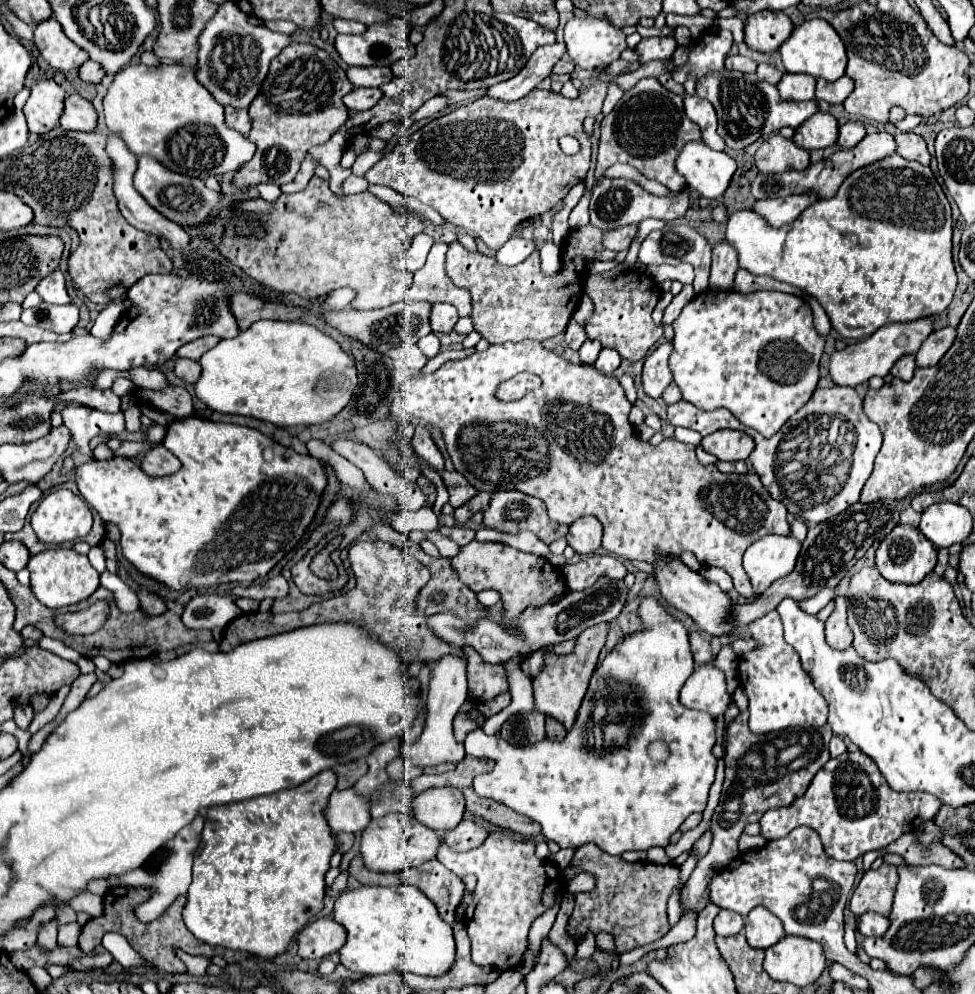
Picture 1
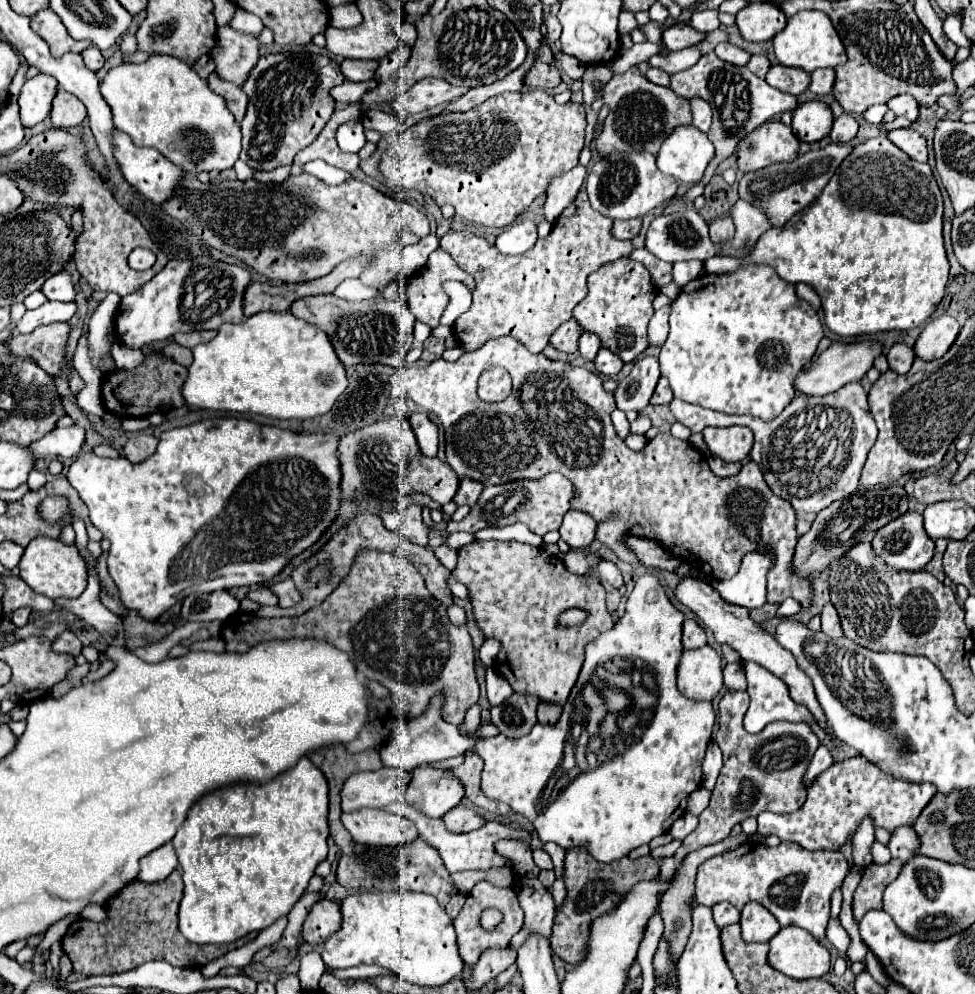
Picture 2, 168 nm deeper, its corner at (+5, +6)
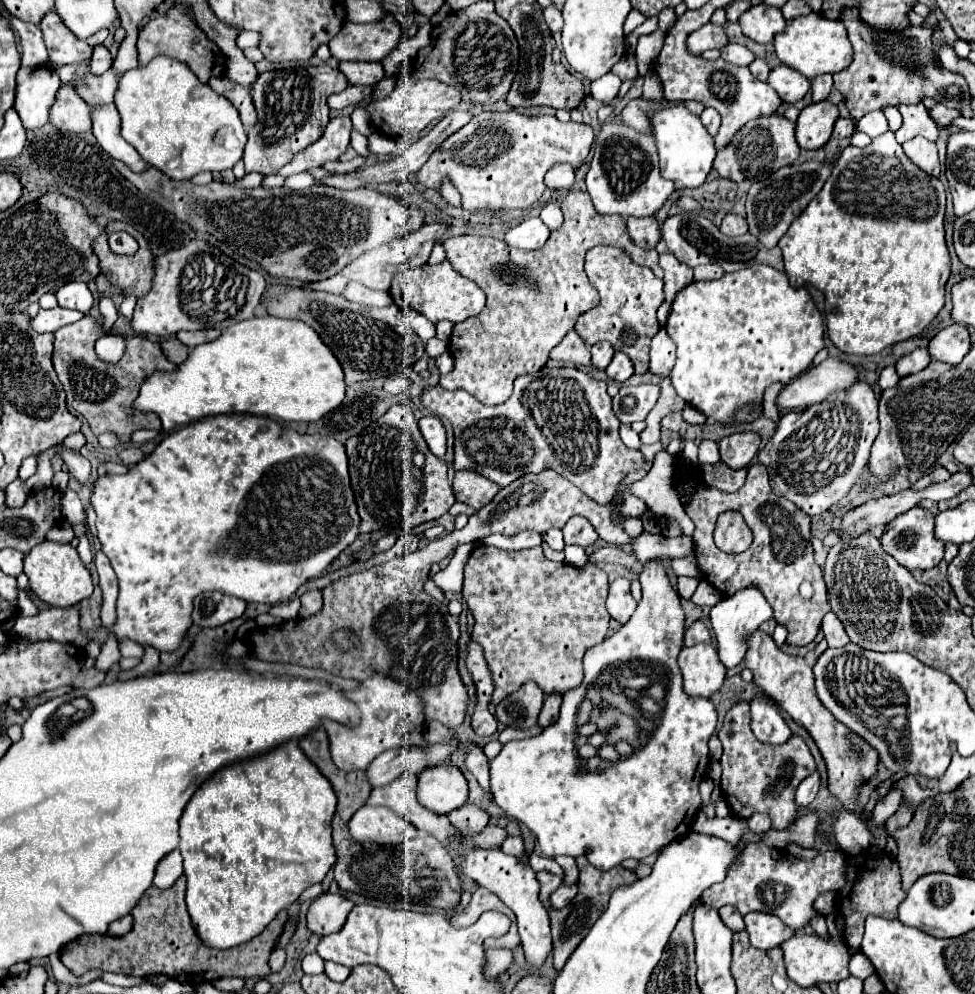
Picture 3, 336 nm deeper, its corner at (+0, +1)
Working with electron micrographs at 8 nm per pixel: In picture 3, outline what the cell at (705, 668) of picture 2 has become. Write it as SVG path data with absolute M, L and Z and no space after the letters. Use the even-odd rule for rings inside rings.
M709 643L683 647L679 653L679 667L687 695L709 697L723 685L725 667L719 663L715 647Z

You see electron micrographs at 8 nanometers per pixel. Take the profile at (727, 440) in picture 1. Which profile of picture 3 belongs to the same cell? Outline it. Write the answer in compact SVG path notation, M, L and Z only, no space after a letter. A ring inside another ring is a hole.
M753 431L733 433L729 437L723 437L719 441L721 461L727 463L731 469L743 469L757 455L759 445L761 445L761 437Z

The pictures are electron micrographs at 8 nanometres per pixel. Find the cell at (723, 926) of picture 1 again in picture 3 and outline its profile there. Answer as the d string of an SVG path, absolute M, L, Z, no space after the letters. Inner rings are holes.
M725 905L723 909L719 909L719 915L721 915L721 919L723 919L723 923L731 929L731 931L741 931L741 929L745 929L745 923L743 923L743 915L735 909L735 907L731 907L731 905Z

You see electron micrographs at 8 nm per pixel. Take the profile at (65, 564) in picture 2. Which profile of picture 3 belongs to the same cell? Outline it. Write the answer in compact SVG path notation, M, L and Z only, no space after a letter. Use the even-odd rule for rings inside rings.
M43 541L39 543L39 547L31 549L25 555L25 575L29 577L31 591L51 607L71 607L81 603L93 593L93 581L89 569L79 559L77 549L65 543Z

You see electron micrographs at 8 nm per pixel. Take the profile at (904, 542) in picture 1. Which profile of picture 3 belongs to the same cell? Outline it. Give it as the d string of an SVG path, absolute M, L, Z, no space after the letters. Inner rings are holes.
M917 505L911 511L901 513L887 525L887 529L883 531L883 537L881 537L881 545L887 553L891 553L891 557L895 557L895 561L899 565L903 565L909 571L931 569L943 559L943 547L945 547L945 543L935 537L933 525L935 525L935 517L927 509Z

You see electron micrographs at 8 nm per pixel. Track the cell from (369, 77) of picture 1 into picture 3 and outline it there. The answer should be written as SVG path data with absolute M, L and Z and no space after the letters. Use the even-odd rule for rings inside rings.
M341 61L339 71L347 77L349 85L375 85L383 79L381 63L357 63Z

